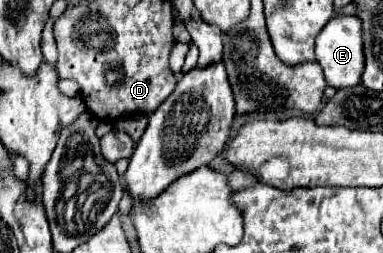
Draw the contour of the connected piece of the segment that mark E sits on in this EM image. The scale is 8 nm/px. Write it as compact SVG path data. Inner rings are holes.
M335 16L327 22L327 26L319 32L315 40L315 56L323 68L327 84L335 90L349 88L361 82L361 74L365 70L365 54L363 54L363 34L361 34L361 18L359 16Z

